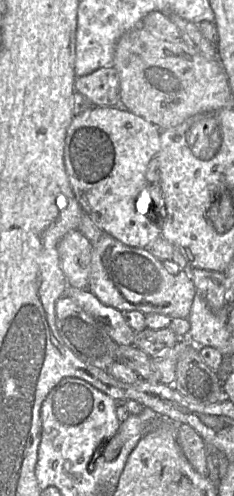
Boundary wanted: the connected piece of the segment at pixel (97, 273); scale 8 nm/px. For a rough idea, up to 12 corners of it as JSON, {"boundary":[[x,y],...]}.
{"boundary":[[103,231],[87,289],[124,311],[188,318],[189,270]]}

